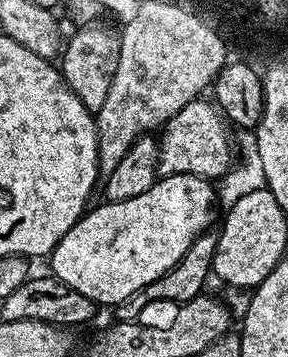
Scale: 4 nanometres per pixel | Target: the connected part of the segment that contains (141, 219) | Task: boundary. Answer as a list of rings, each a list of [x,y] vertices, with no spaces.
[[[174,174],[157,179],[146,194],[138,194],[138,198],[126,198],[122,202],[103,202],[96,209],[85,211],[80,221],[54,246],[50,253],[52,260],[51,275],[70,286],[70,290],[78,290],[78,294],[86,294],[97,306],[115,306],[126,298],[138,294],[146,286],[153,284],[162,274],[166,274],[178,262],[190,246],[209,231],[212,219],[216,216],[216,192],[209,181],[190,174]]]

